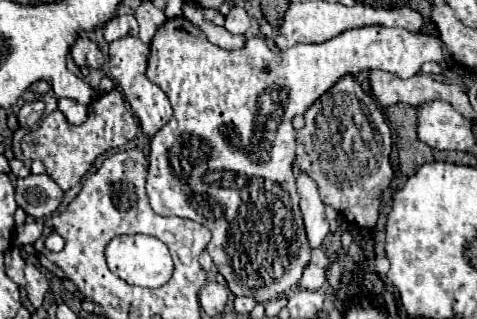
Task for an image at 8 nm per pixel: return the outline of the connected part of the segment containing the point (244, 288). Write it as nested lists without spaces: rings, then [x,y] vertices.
[[[184,16],[166,20],[150,42],[146,70],[146,76],[164,90],[174,110],[164,130],[160,128],[160,132],[150,138],[146,192],[152,210],[160,216],[190,218],[210,230],[212,240],[208,242],[206,252],[214,260],[218,272],[226,278],[234,296],[252,296],[256,302],[268,302],[294,290],[304,266],[310,262],[312,250],[306,240],[298,206],[300,196],[292,172],[296,158],[296,130],[292,130],[292,118],[304,114],[344,74],[378,68],[394,72],[400,78],[410,78],[430,60],[446,68],[440,40],[404,28],[352,28],[322,44],[296,44],[274,52],[260,34],[248,36],[246,44],[238,50],[224,50],[214,46],[206,34]]]

